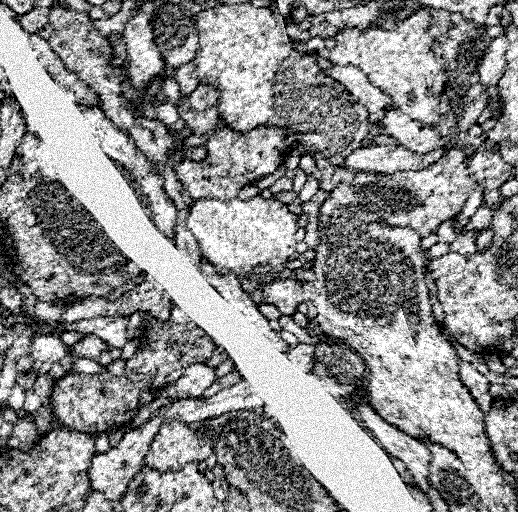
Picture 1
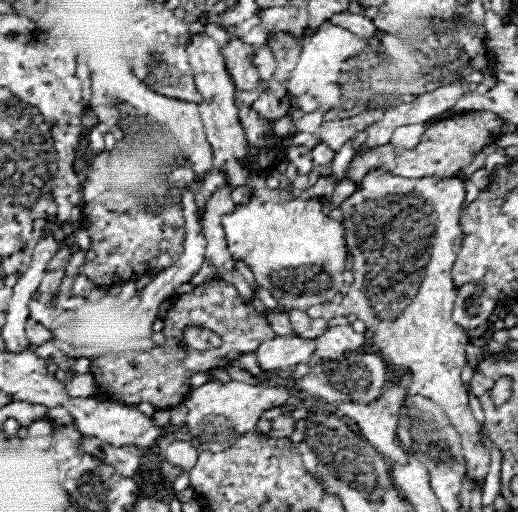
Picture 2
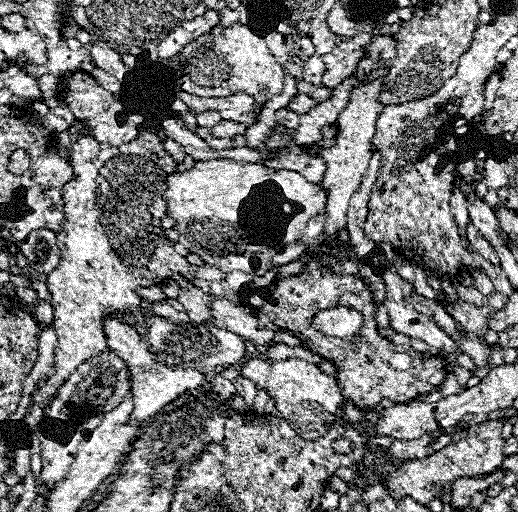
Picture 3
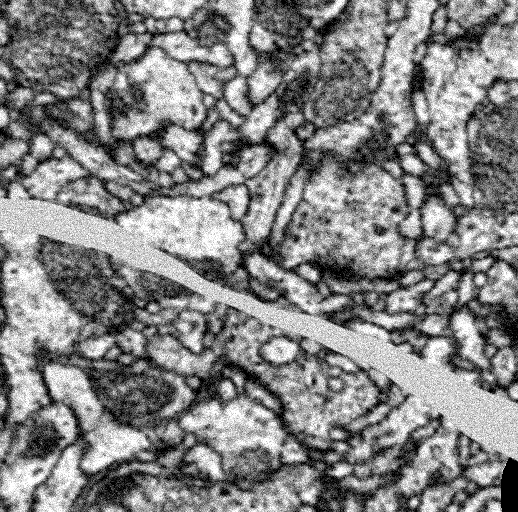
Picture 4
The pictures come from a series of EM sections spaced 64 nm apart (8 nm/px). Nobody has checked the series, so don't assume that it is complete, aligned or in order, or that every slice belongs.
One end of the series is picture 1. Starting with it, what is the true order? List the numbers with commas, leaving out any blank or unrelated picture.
1, 2, 3, 4

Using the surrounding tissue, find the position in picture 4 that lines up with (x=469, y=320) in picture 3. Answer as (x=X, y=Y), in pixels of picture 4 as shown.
(x=390, y=306)

